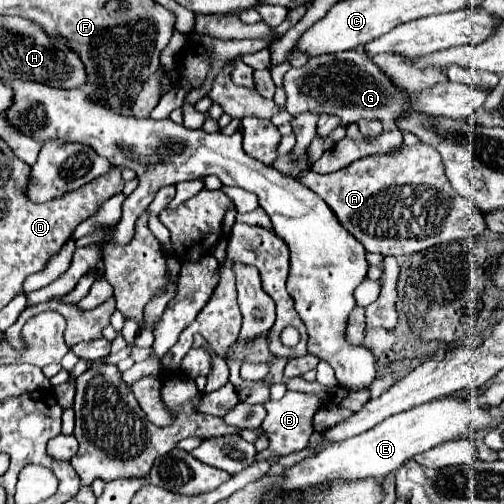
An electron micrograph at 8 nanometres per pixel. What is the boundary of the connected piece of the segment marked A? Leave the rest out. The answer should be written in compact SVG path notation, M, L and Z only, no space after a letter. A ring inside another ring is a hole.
M423 142L405 146L401 154L363 158L333 174L309 172L301 178L301 184L329 202L331 210L339 216L339 222L359 242L367 242L367 250L375 250L383 256L415 254L435 244L477 236L487 228L479 206L473 200L461 198L451 188L439 152ZM421 214L425 214L423 226L419 224Z

